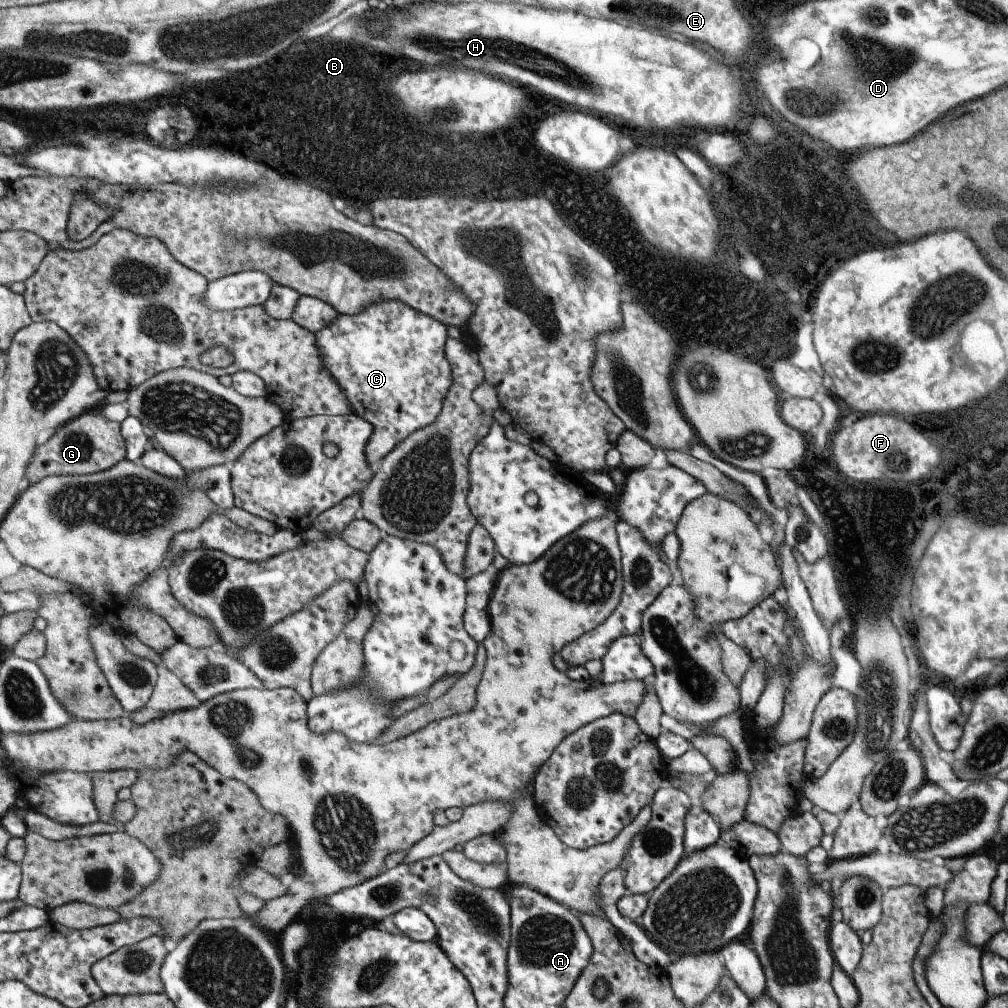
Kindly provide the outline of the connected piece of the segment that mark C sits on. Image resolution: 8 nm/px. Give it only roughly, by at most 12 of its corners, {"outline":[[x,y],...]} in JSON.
{"outline":[[397,300],[313,332],[378,467],[451,386],[446,327]]}

